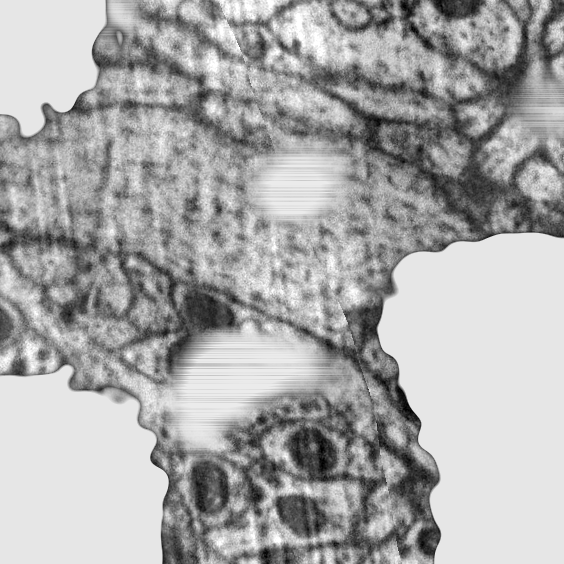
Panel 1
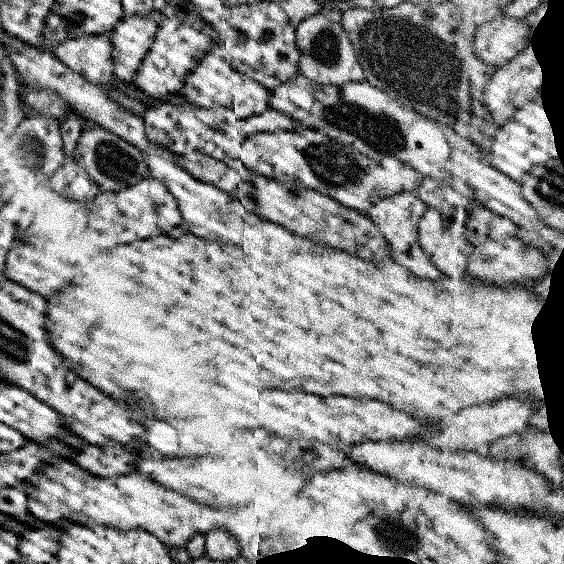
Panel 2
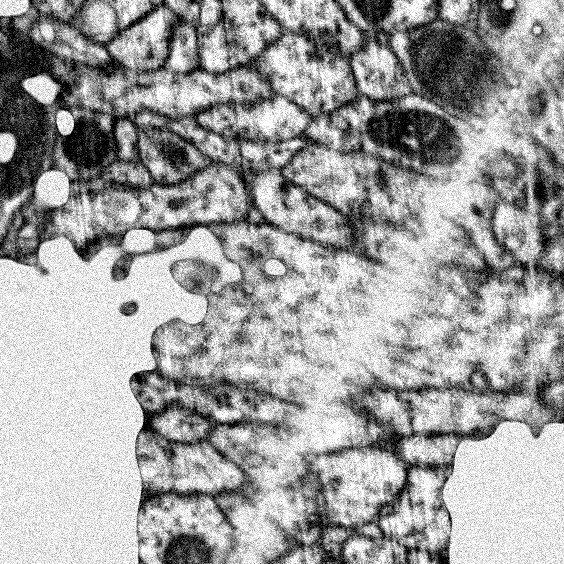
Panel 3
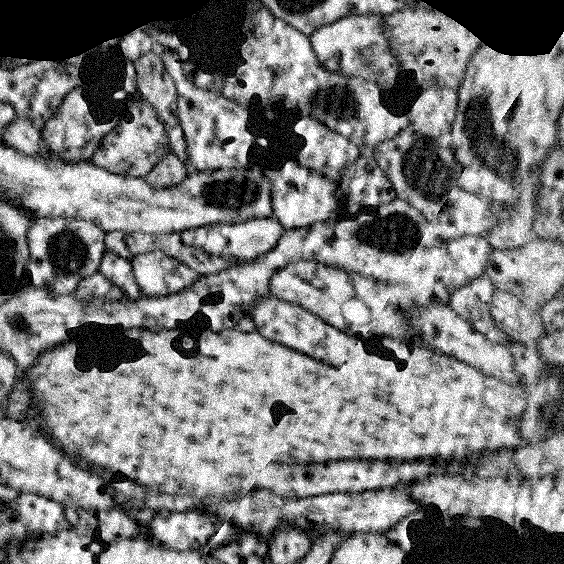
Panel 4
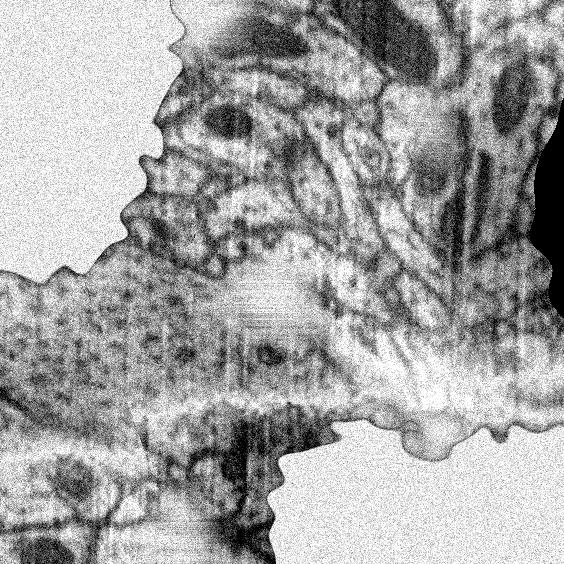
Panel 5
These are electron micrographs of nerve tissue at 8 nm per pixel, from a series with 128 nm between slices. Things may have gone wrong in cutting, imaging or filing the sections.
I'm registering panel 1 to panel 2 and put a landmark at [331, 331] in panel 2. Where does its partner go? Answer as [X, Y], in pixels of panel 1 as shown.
[228, 202]

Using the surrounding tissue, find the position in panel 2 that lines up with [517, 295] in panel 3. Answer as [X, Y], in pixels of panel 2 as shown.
[441, 307]

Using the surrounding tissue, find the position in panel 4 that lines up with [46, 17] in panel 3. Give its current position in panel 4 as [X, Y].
[27, 126]

